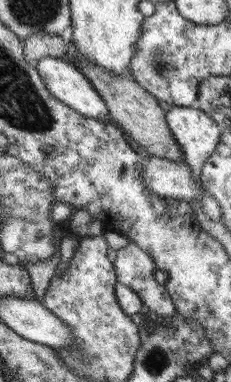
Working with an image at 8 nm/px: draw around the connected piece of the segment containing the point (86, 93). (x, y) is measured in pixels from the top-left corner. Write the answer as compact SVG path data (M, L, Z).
M43 56L35 67L46 88L60 102L72 107L72 110L76 110L82 116L111 122L104 99L76 65L59 58Z

